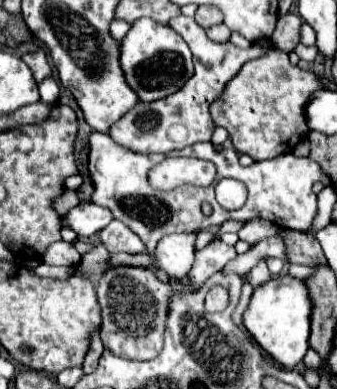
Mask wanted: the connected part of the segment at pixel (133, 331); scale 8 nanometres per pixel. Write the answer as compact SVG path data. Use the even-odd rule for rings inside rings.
M120 267L108 269L98 281L98 301L102 307L102 343L124 359L154 359L162 349L162 333L166 325L168 297L184 291L184 279L176 279L170 285L160 283L146 267Z

